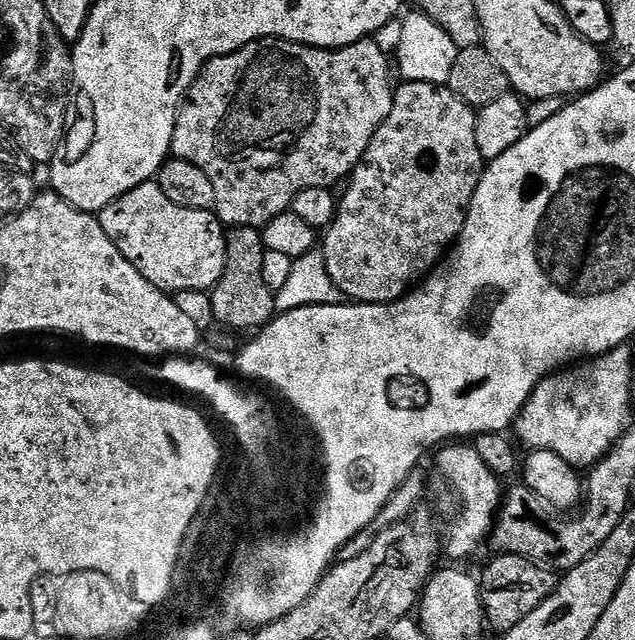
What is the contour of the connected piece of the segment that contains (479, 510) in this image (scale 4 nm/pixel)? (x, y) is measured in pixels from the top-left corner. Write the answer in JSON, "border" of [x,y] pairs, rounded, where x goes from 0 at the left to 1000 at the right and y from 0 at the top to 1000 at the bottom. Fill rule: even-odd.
{"border":[[[742,694],[699,695],[683,716],[685,734],[682,728],[676,741],[676,778],[685,783],[685,797],[698,814],[696,858],[702,870],[706,866],[710,872],[742,872],[775,839],[789,789],[789,747],[765,728]]]}

